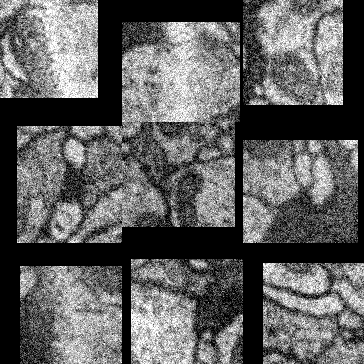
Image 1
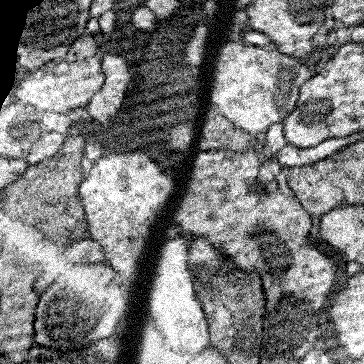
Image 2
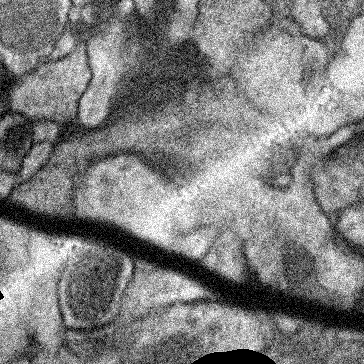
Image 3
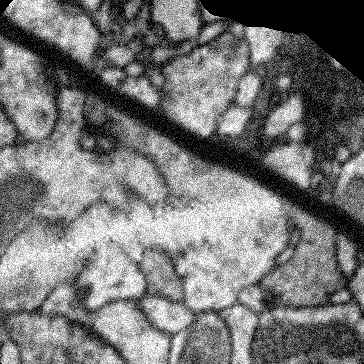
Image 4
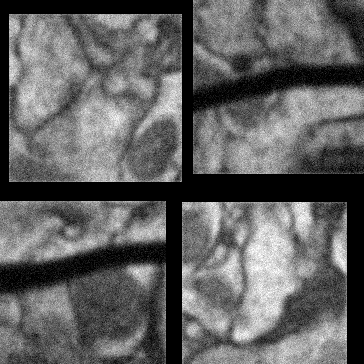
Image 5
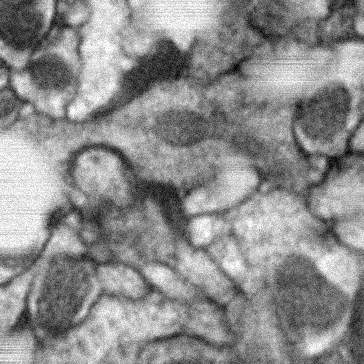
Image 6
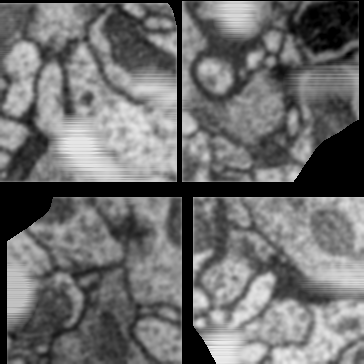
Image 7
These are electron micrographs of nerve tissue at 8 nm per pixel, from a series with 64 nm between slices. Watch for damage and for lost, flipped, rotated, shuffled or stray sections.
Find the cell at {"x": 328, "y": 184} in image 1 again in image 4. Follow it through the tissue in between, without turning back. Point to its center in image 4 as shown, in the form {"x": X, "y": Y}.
{"x": 234, "y": 122}

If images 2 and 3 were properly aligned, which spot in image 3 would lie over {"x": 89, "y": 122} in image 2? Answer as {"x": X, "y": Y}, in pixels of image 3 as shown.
{"x": 78, "y": 125}

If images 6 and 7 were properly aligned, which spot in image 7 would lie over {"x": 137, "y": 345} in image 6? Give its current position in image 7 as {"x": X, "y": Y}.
{"x": 147, "y": 115}

